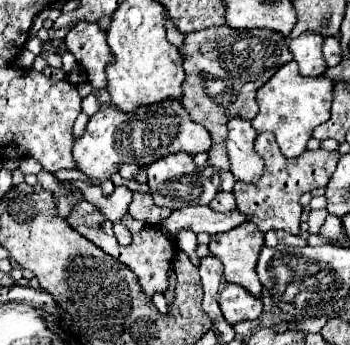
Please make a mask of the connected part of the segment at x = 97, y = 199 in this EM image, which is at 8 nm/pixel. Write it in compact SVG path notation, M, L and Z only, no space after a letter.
M80 180L68 181L65 185L78 188L84 194L84 198L90 204L94 204L102 212L102 216L106 220L110 220L112 224L118 224L122 220L122 216L126 216L130 200L132 200L132 190L128 186L116 186L114 194L104 196L99 186L86 185Z

